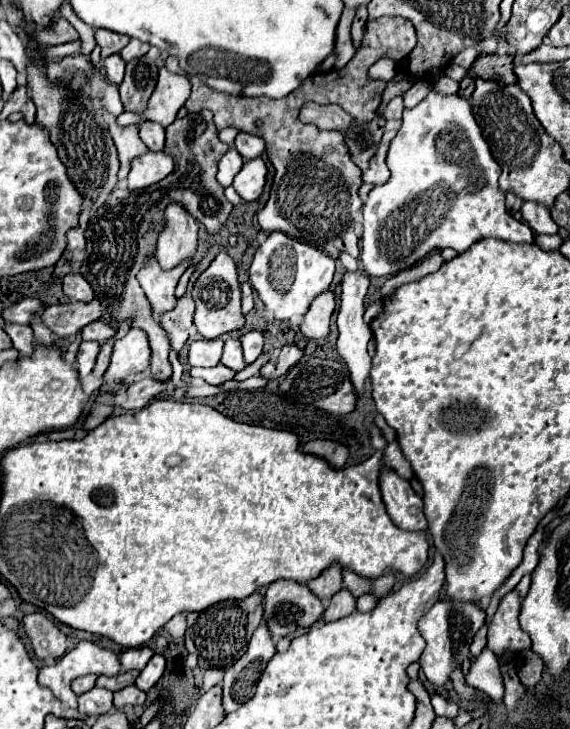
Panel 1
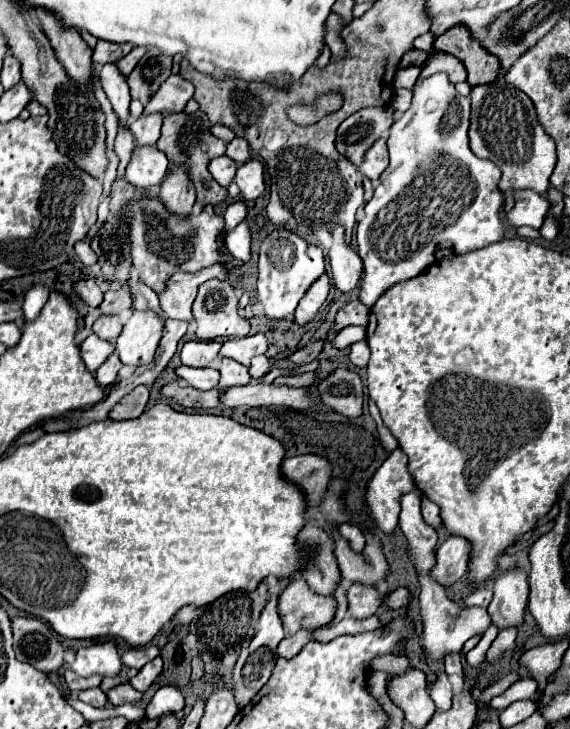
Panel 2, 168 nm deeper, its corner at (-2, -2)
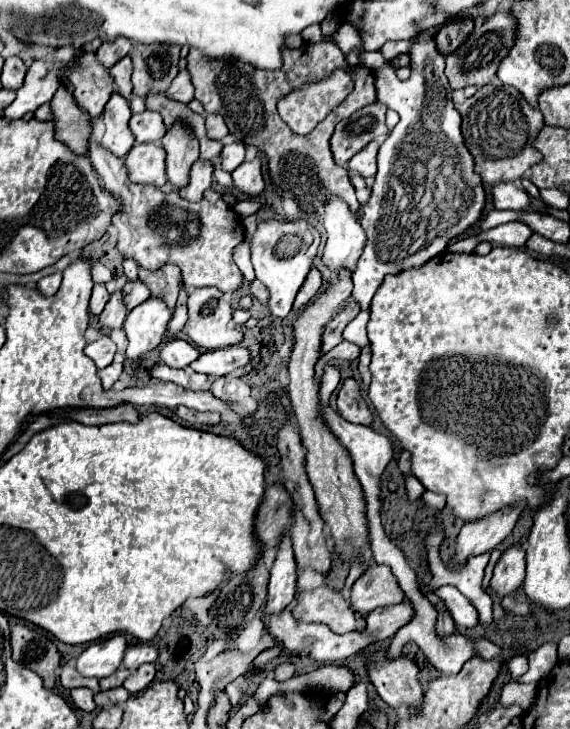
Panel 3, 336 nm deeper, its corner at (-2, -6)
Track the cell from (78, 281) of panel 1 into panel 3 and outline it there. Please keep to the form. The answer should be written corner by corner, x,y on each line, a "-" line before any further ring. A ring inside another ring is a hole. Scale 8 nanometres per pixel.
95,285
93,287
93,295
91,295
91,303
89,303
89,309
93,315
101,315
105,303
109,301
109,293
103,285

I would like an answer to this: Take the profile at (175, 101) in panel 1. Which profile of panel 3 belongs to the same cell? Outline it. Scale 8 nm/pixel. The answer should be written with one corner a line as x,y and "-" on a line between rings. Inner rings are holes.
179,71
179,75
173,79
171,87
167,89
167,95
171,95
175,101
181,101
181,103
189,103
193,99
193,83
191,83
191,75
189,71

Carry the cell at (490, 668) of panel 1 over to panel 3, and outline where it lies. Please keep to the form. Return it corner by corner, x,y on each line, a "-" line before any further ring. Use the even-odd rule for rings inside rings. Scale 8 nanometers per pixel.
441,529
433,531
427,537
427,541
425,541
425,547
429,551
429,569
435,571
435,575
433,575
431,583
425,585
423,593
429,593
429,591
433,591
435,587
441,587
441,585
453,585
453,587
457,587
473,603
473,607
479,613
479,623
481,625
489,625
493,621
491,597
481,587
483,571
485,571
487,561
489,561
489,553
475,555
465,565
451,569
439,557
439,543
441,541
443,541

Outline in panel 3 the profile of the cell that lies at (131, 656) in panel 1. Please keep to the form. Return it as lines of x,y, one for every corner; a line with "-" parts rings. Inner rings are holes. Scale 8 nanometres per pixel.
141,643
135,647
129,647
123,659
123,665
127,665
127,669
133,673
139,665
143,663
153,663
157,659
157,649
151,643

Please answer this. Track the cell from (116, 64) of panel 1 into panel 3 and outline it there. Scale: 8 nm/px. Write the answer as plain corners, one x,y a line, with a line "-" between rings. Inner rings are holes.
119,93
111,95
103,115
105,135
101,145
111,149
121,159
129,153
129,149
135,143
135,137
131,135
131,129
129,129
129,119
131,119
129,101
125,101

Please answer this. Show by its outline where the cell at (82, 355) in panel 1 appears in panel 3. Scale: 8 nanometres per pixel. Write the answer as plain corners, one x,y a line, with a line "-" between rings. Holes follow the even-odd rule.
105,335
101,337
99,341
93,341
85,347
85,355
93,359
95,367
97,369
105,369
111,361
113,361
113,355
115,355
115,343

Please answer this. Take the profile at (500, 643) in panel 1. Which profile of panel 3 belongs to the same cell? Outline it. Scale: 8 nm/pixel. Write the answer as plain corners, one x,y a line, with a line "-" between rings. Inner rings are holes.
509,545
495,565
491,585
499,597
505,597
515,593
517,587
523,585
523,579
525,579
525,549
521,545

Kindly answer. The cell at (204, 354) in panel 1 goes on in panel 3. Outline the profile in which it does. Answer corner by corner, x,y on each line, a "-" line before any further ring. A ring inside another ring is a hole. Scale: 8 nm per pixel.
171,339
161,349
161,361
175,369
187,369
199,355
201,351
185,339

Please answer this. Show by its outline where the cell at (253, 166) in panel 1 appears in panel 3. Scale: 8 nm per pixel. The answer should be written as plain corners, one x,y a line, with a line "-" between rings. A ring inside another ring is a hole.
255,157
253,161
243,161
231,173
231,177
233,177
233,185
241,193
245,193
249,197
257,197
263,191
263,187
265,187
263,175
261,175
261,161
259,161
259,157

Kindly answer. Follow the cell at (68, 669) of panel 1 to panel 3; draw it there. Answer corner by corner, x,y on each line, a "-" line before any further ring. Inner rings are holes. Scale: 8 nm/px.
121,633
109,637
103,643
93,643
79,655
77,671
85,677
95,677
95,679
109,677
119,669
125,649
127,649
127,641
125,635

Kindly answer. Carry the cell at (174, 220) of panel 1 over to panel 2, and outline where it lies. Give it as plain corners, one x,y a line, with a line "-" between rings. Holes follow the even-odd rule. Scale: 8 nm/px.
179,167
179,171
171,171
165,183
161,183
159,201
175,217
185,219
191,215
191,207
195,203
195,191
191,191
191,183
187,183
187,171
183,171
183,167

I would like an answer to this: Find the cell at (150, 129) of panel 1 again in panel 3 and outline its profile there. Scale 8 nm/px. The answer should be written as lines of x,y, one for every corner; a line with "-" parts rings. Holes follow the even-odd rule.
143,111
135,113
129,121
129,127
137,139
137,143
149,143
149,141
159,141
167,127
163,125
163,119
155,111

